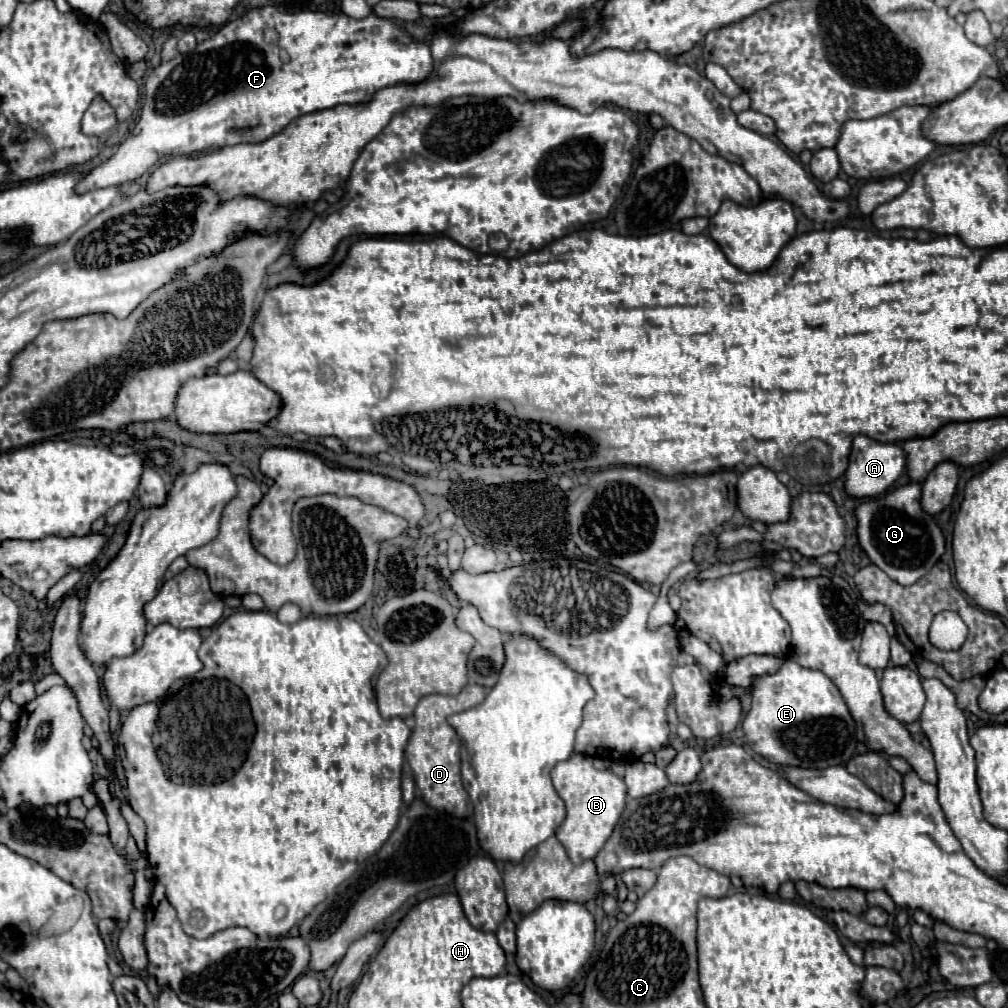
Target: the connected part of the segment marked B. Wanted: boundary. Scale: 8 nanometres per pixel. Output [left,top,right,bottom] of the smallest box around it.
[551,754,627,864]

